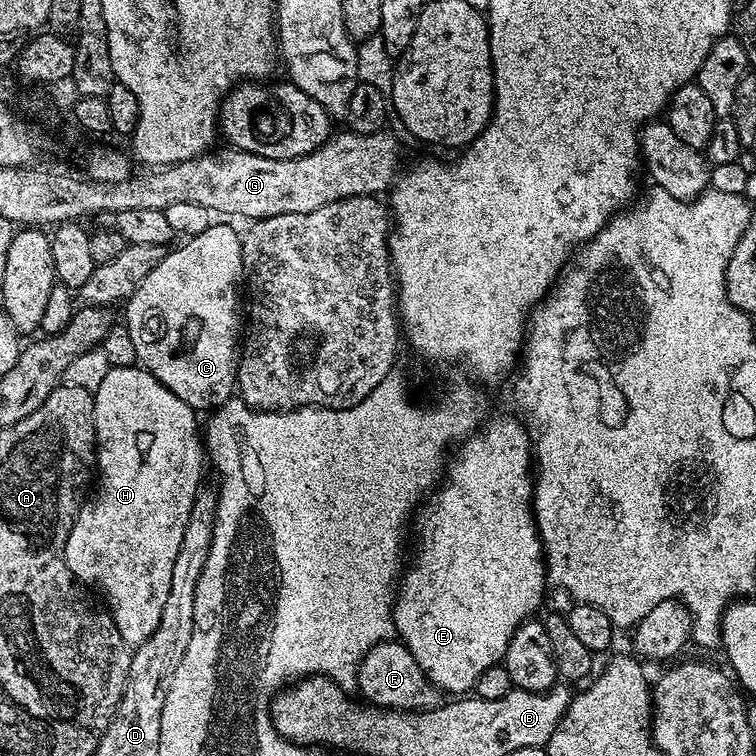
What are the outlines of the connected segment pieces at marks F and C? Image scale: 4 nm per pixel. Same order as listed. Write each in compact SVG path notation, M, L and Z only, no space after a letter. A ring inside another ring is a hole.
M387 639L364 655L360 669L356 671L356 688L364 691L363 699L378 708L390 708L397 712L429 712L442 704L442 693L426 678L418 662L402 642Z
M210 223L206 230L184 242L181 248L173 247L165 255L164 261L158 266L154 266L154 270L150 270L150 274L146 274L144 281L138 285L134 294L126 302L125 308L128 309L124 312L125 321L123 320L123 323L127 327L130 339L134 341L136 359L142 365L144 371L150 373L158 382L162 382L162 386L169 388L178 398L182 398L182 402L186 402L194 410L220 408L227 400L233 399L238 388L238 349L242 344L242 304L240 308L240 296L242 300L242 281L246 276L244 259L242 258L242 236L239 231L236 233L228 225L231 223L220 223L224 224Z

